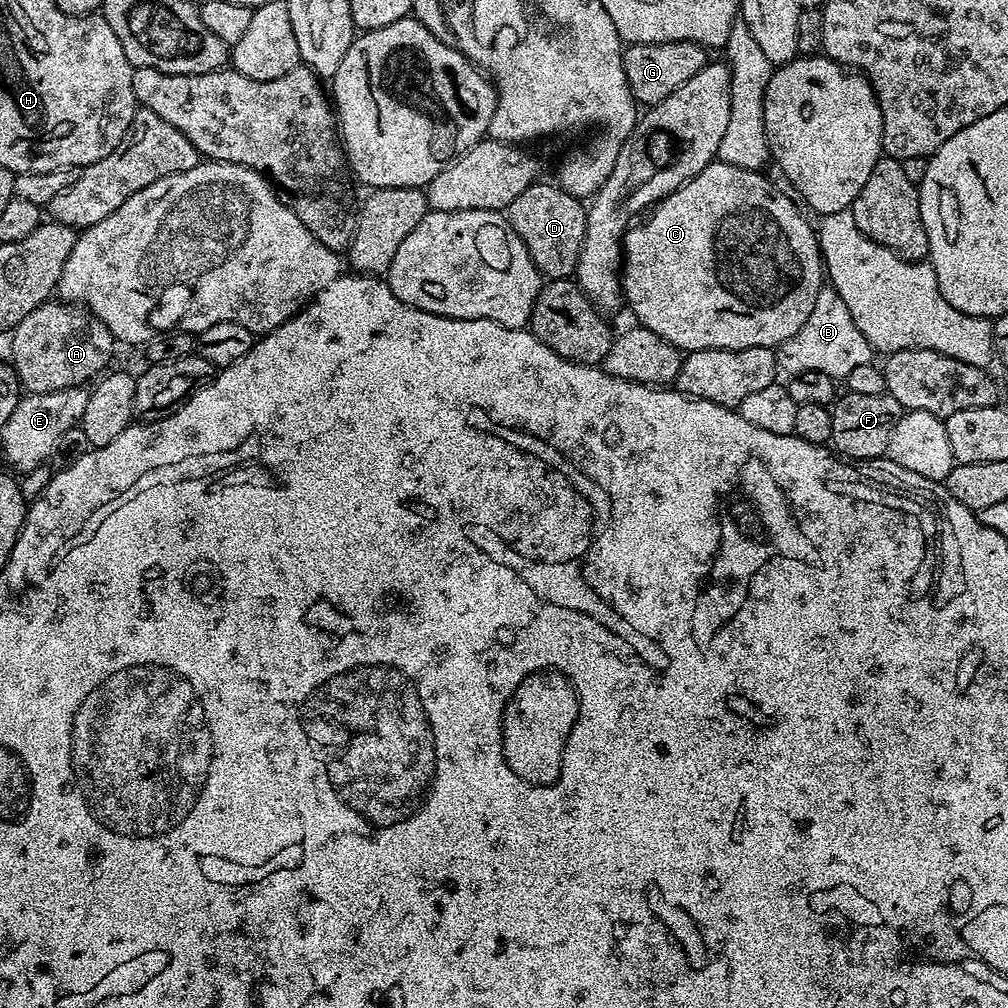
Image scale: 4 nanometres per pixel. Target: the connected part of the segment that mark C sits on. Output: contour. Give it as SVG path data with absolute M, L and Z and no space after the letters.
M710 163L706 170L699 172L693 180L686 181L678 190L665 196L651 209L650 215L652 217L645 224L637 223L629 227L624 233L622 245L622 296L626 304L628 300L629 306L632 307L632 312L636 315L635 323L639 327L654 330L654 334L666 338L666 342L670 342L684 354L711 348L742 350L754 346L776 350L780 344L788 338L793 338L794 334L802 329L802 324L810 316L814 302L817 301L820 289L826 284L826 269L820 254L818 232L813 225L812 228L808 225L809 217L800 213L798 206L794 206L794 202L790 202L790 198L786 198L782 190L775 188L763 171L751 172L729 164Z

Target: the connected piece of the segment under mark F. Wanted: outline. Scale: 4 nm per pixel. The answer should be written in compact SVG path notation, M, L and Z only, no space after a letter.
M845 391L831 405L830 411L832 414L831 447L848 460L878 460L887 453L890 434L894 434L894 426L898 426L906 410L900 405L898 398L888 395L887 392L854 394Z

